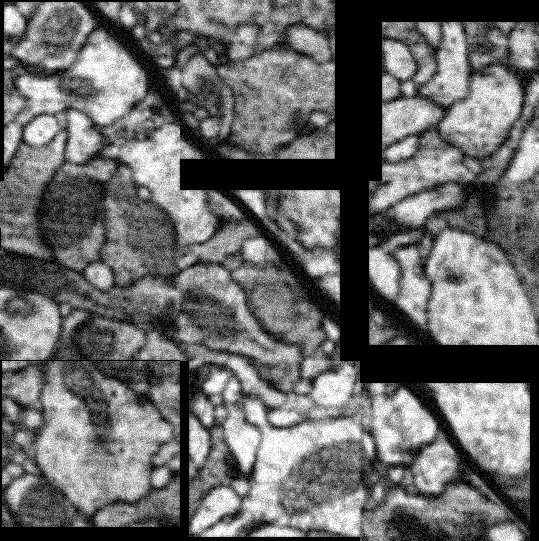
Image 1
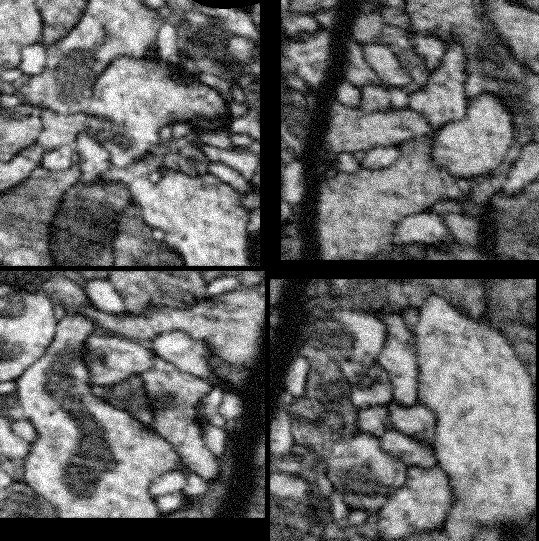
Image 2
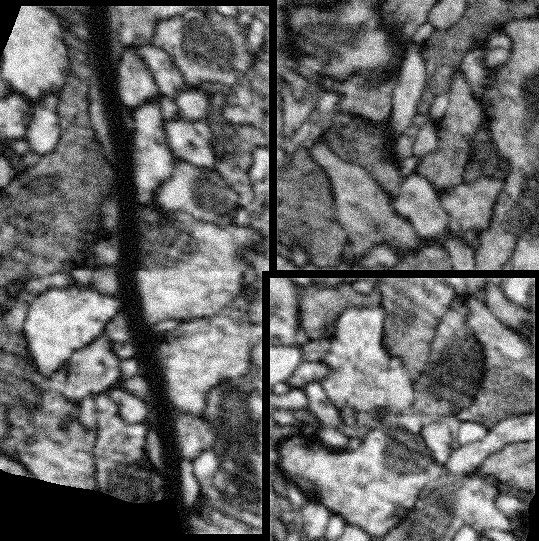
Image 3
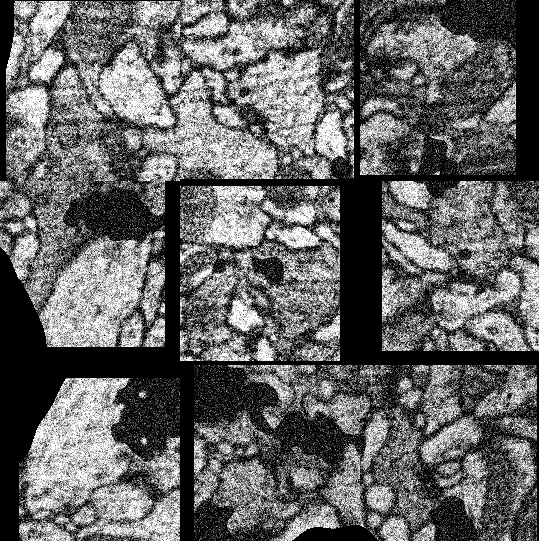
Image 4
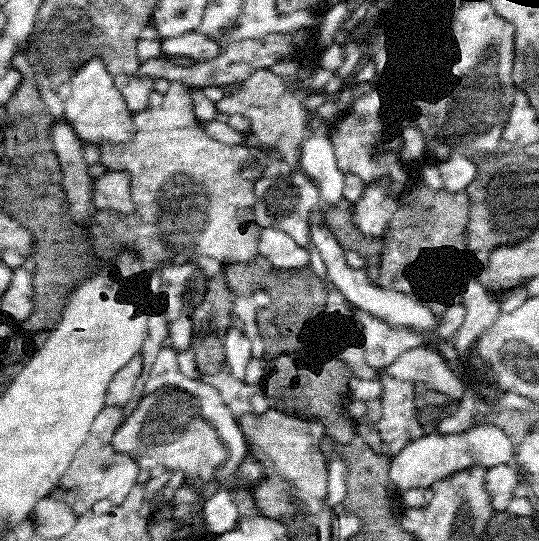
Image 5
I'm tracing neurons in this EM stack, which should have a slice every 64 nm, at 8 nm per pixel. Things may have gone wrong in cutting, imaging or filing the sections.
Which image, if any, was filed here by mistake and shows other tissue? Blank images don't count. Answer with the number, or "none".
none

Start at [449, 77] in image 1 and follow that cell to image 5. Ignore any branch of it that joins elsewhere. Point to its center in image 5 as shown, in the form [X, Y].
[136, 91]

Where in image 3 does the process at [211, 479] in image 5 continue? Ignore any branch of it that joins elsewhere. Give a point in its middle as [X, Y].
[206, 42]

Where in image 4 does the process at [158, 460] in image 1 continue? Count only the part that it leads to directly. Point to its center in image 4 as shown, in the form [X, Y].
[449, 469]

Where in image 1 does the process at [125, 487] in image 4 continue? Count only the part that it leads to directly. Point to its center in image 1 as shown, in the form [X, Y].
[505, 534]

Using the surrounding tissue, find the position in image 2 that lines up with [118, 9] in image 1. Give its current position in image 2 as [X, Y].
[160, 27]

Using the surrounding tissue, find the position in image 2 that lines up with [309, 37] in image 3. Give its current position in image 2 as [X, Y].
[285, 519]

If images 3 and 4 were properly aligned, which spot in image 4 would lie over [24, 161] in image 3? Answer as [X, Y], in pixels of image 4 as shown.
[19, 211]

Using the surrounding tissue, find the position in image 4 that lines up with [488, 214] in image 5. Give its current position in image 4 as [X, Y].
[508, 186]

